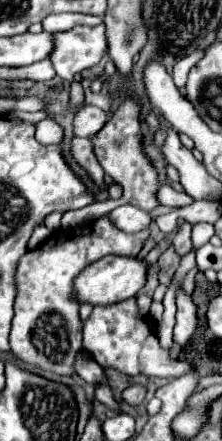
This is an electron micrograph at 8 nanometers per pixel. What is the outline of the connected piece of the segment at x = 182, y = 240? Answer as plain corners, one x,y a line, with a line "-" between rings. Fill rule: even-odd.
184,222
180,228
178,228
178,232
174,234
174,248
176,248
176,252
178,254
188,254
190,252
190,248
192,248
192,242
190,242
190,230
192,230
192,226
188,224
188,222

